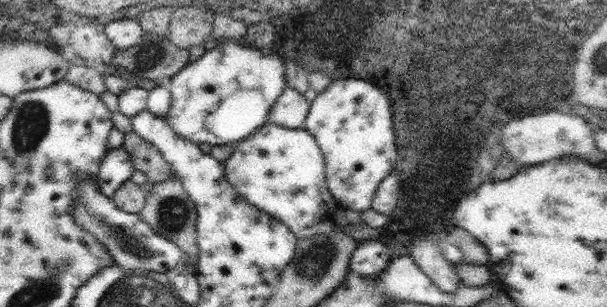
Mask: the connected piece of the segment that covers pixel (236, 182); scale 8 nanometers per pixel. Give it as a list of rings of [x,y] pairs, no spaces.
[[[267,120],[257,132],[233,144],[231,156],[223,160],[223,172],[245,204],[283,222],[297,240],[337,236],[337,232],[349,226],[345,210],[333,200],[327,188],[323,152],[305,128],[293,130]]]

